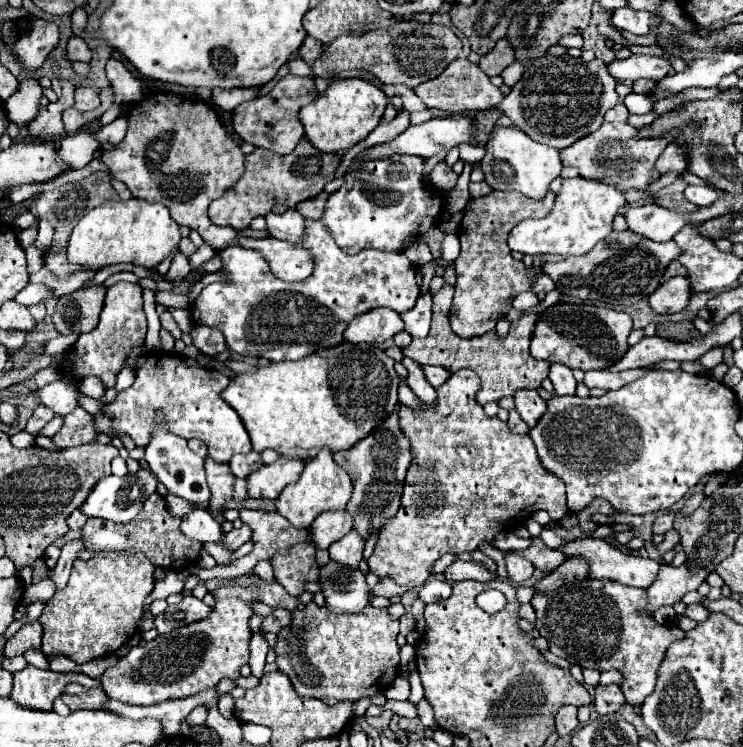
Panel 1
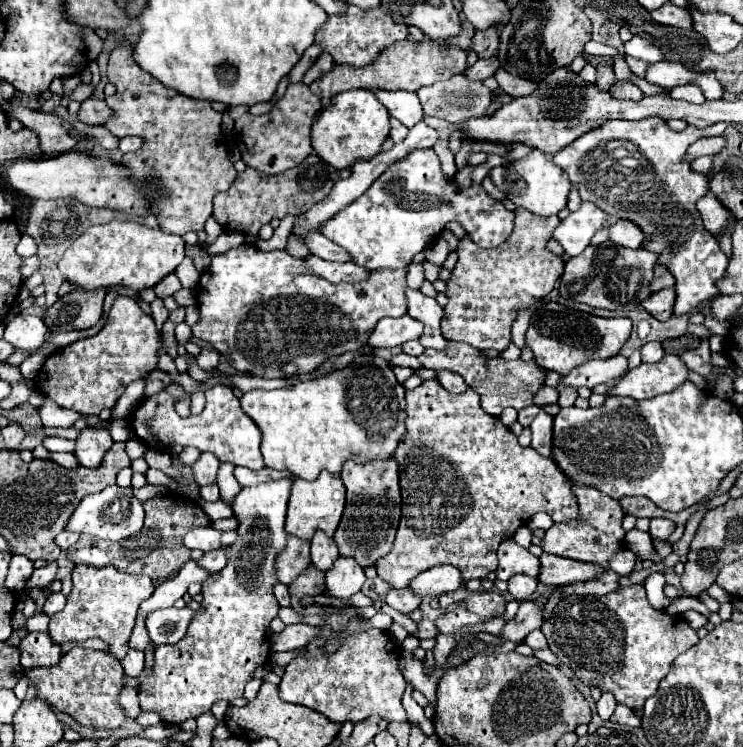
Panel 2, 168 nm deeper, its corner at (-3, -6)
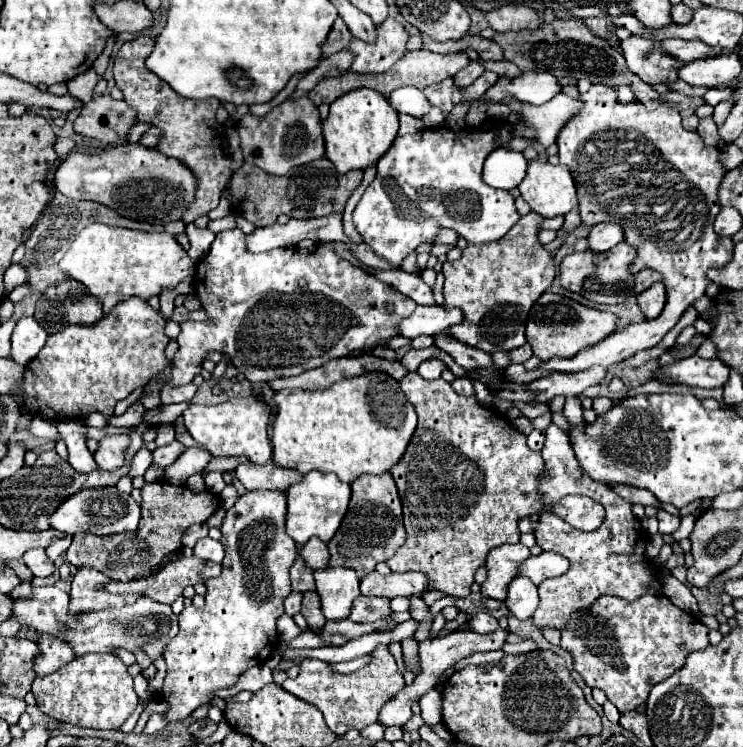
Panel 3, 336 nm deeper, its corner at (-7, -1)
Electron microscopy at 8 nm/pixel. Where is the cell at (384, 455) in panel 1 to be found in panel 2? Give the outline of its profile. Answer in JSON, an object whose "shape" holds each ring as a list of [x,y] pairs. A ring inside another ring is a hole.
{"shape":[[[395,459],[371,461],[369,465],[347,461],[341,471],[341,481],[347,489],[347,505],[341,523],[333,535],[341,557],[355,559],[361,567],[375,565],[393,549],[395,533],[401,517],[399,495],[399,467]]]}

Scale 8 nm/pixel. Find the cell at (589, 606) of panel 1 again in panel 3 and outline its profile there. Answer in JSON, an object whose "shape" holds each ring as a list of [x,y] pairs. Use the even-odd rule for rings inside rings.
{"shape":[[[647,592],[645,596],[633,602],[621,600],[619,596],[599,596],[591,608],[573,612],[573,616],[561,632],[561,648],[573,656],[573,668],[581,674],[587,686],[601,688],[607,694],[607,698],[617,706],[617,710],[625,714],[645,704],[651,688],[661,680],[669,678],[669,674],[677,672],[683,666],[687,654],[707,648],[707,632],[709,628],[699,618],[677,608],[663,594]]]}

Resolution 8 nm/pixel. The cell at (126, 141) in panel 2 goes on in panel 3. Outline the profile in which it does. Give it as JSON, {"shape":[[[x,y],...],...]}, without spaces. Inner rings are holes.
{"shape":[[[151,126],[151,128],[141,136],[139,144],[141,144],[141,146],[145,146],[145,148],[153,148],[153,146],[157,144],[159,136],[161,136],[161,130],[159,130],[159,128],[155,128],[155,126]]]}

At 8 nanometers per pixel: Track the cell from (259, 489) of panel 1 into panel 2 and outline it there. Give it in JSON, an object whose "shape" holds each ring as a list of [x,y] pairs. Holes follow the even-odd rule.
{"shape":[[[293,479],[285,481],[269,481],[253,487],[245,487],[239,491],[239,495],[233,499],[233,517],[239,521],[237,527],[237,541],[233,541],[227,549],[227,565],[221,569],[221,573],[209,575],[207,581],[203,581],[203,601],[201,611],[197,611],[187,627],[185,637],[175,645],[161,645],[155,647],[155,667],[153,675],[141,681],[137,687],[139,701],[143,711],[155,711],[161,715],[161,719],[169,725],[177,725],[187,719],[195,719],[197,715],[203,715],[211,709],[211,705],[219,699],[237,699],[243,697],[243,689],[247,681],[253,679],[253,671],[259,665],[265,665],[271,657],[271,641],[267,637],[267,627],[273,617],[279,613],[279,603],[273,595],[273,585],[277,583],[275,573],[275,559],[285,549],[287,533],[283,529],[285,523],[285,511],[287,511],[287,499]]]}

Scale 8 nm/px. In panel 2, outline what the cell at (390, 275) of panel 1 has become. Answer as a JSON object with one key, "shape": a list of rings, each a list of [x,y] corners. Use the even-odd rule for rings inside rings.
{"shape":[[[243,243],[225,253],[213,255],[209,269],[203,271],[195,287],[201,321],[193,327],[193,337],[211,343],[241,373],[263,379],[305,375],[331,357],[365,347],[379,319],[405,315],[405,287],[405,269],[373,271],[369,281],[333,285],[323,277],[313,277],[301,259],[291,257],[287,251],[265,253]]]}

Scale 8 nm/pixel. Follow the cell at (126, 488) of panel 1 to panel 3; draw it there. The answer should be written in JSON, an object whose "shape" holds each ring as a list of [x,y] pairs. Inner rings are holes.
{"shape":[[[105,486],[105,488],[93,488],[93,490],[81,490],[73,496],[69,496],[53,514],[51,514],[51,528],[61,530],[65,534],[121,534],[121,532],[135,532],[137,524],[141,520],[139,504],[133,500],[131,494],[125,494],[117,490],[117,486]]]}

